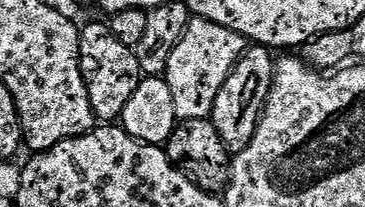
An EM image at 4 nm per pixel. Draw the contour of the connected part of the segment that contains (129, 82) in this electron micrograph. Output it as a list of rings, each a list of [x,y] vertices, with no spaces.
[[[105,24],[90,25],[80,33],[80,67],[95,118],[102,123],[117,122],[144,76],[137,52],[124,47],[120,39],[108,32]]]

